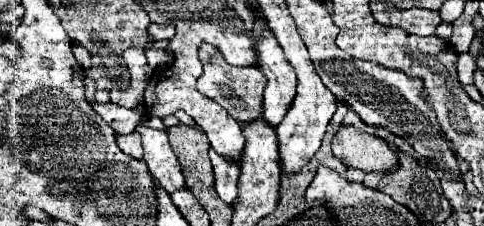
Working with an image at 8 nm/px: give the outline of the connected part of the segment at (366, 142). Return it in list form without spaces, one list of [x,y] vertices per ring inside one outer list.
[[[352,125],[340,127],[334,135],[332,151],[344,165],[366,173],[390,175],[398,169],[398,155],[384,139],[364,133]]]

